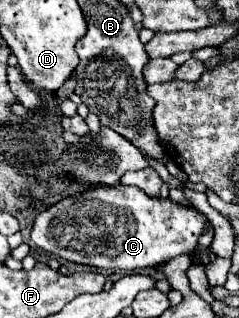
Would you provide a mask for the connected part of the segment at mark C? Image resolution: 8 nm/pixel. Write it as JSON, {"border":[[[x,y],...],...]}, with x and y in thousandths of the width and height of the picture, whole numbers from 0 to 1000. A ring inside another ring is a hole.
{"border":[[[431,585],[406,597],[356,597],[331,616],[289,616],[238,635],[230,648],[197,654],[188,667],[172,667],[138,698],[130,761],[305,830],[556,855],[590,843],[649,843],[757,799],[808,799],[833,742],[866,730],[874,711],[883,698],[866,692],[866,679],[799,648],[741,642],[707,623],[640,623],[598,597],[582,597],[573,585],[473,585],[473,591]]]}

